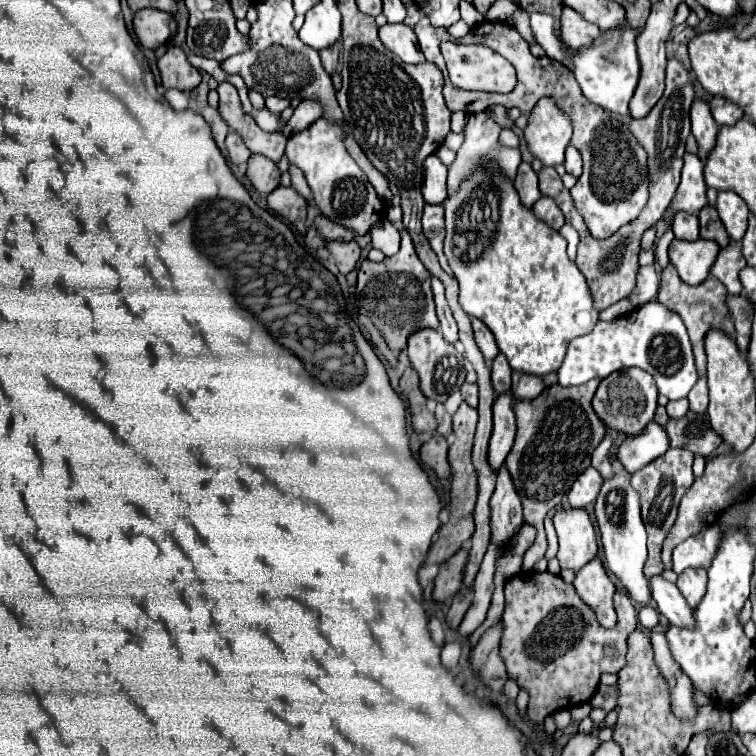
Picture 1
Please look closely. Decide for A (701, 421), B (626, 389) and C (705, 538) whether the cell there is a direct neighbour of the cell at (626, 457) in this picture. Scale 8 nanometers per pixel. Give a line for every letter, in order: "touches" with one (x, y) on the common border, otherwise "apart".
A: touches (667, 436)
B: touches (642, 429)
C: apart

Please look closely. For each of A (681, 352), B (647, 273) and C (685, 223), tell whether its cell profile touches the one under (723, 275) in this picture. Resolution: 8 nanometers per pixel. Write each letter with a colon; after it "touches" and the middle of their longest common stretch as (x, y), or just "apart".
A: apart
B: apart
C: apart

